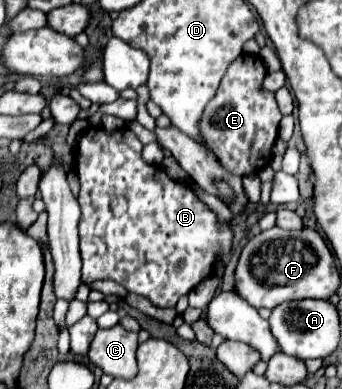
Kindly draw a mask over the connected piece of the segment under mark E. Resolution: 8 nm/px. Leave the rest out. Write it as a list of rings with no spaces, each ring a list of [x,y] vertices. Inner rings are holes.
[[[240,54],[240,58],[228,66],[220,88],[212,102],[208,102],[200,122],[204,140],[214,150],[220,164],[234,176],[252,174],[266,166],[272,158],[272,146],[278,136],[278,122],[282,114],[274,100],[274,92],[262,88],[264,76],[266,66],[260,56]]]

